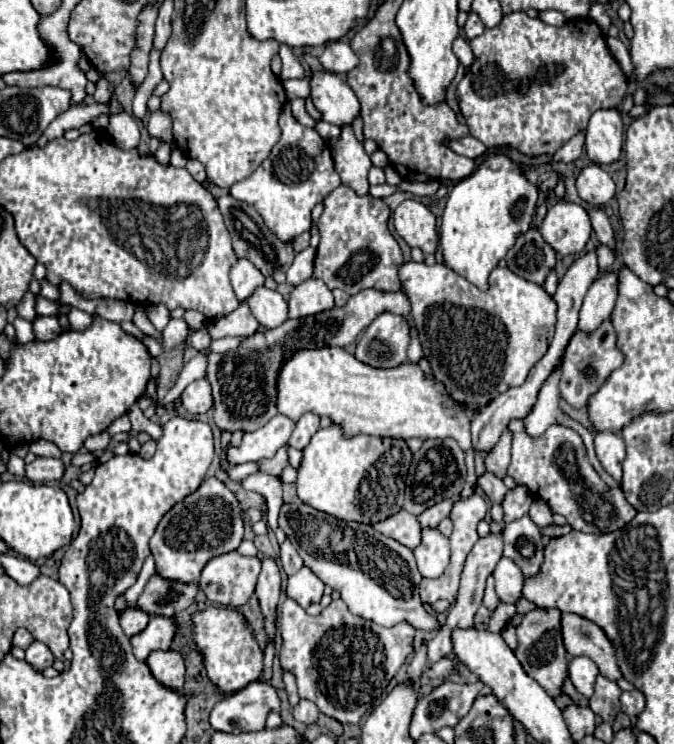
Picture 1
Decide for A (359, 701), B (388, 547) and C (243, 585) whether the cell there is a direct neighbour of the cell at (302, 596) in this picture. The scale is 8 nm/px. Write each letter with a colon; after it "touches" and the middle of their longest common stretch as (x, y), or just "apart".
A: touches (296, 601)
B: touches (314, 573)
C: apart

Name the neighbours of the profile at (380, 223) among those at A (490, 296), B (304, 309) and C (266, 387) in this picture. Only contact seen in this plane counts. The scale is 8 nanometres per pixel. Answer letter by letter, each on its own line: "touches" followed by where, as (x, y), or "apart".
A: touches (398, 276)
B: touches (323, 282)
C: touches (375, 289)

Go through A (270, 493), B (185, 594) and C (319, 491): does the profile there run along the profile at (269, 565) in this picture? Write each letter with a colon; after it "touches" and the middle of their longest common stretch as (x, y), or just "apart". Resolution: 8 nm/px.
A: apart
B: apart
C: apart

